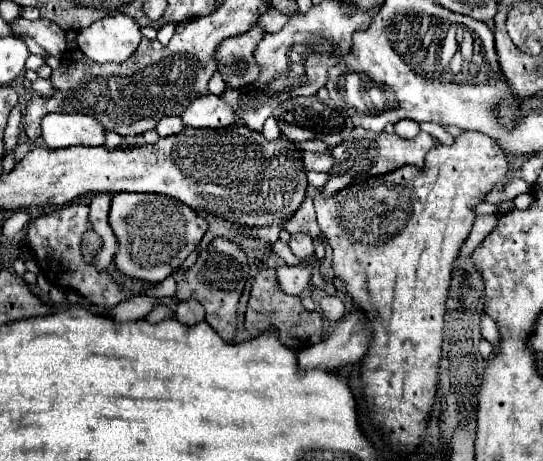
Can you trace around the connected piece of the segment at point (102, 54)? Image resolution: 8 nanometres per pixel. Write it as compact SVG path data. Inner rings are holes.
M109 16L77 36L79 50L93 62L125 62L139 46L139 24L129 16Z

